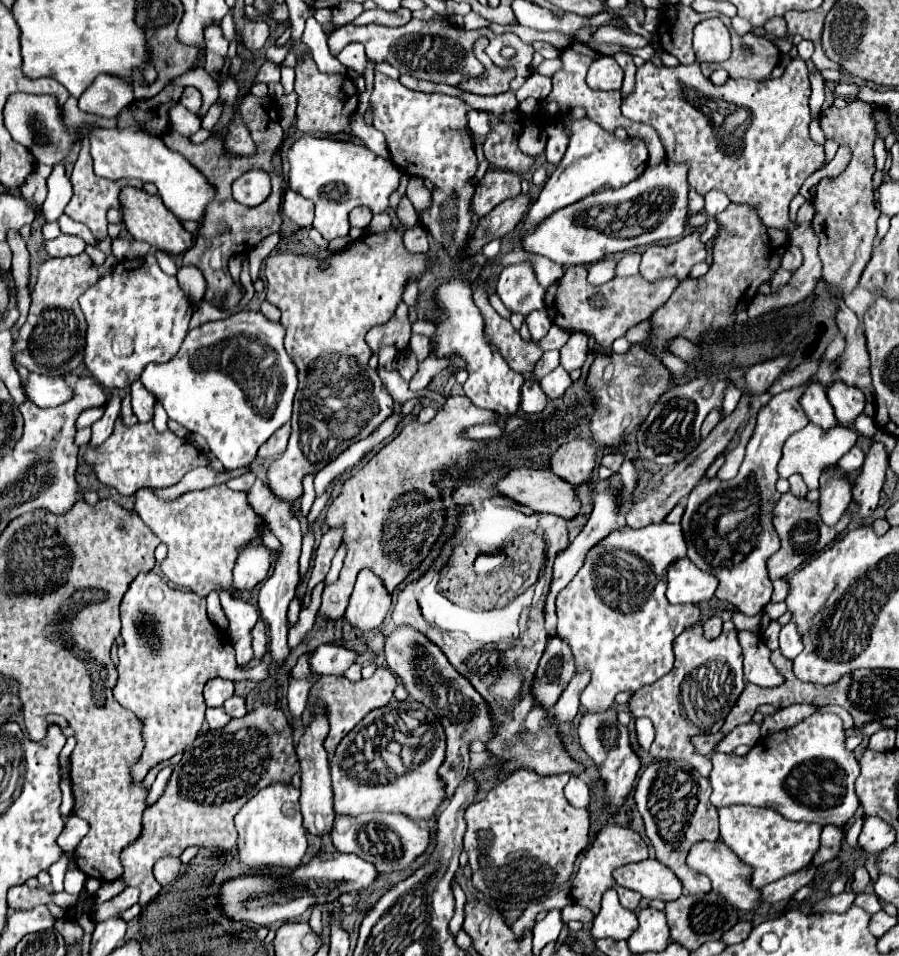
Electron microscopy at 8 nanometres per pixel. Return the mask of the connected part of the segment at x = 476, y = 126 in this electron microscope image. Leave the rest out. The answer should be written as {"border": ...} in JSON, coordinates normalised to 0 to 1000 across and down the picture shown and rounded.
{"border":[[[523,115],[521,121],[525,123],[523,136],[527,140],[528,158],[532,172],[534,172],[539,166],[536,152],[541,149],[541,142],[547,138],[547,134],[545,134],[545,121],[541,117],[532,117],[532,115]]]}

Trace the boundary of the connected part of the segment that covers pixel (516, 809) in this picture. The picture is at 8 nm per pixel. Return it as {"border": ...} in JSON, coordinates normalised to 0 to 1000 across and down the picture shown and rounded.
{"border":[[[578,804],[567,814],[558,816],[552,824],[547,824],[543,835],[527,839],[518,847],[516,889],[525,906],[525,925],[532,933],[538,935],[541,941],[567,946],[596,944],[632,923],[632,918],[638,912],[641,895],[654,885],[656,866],[654,847],[643,847],[634,843],[634,839],[627,833],[627,822],[632,820],[632,816],[634,810],[616,810],[601,814],[594,808]]]}

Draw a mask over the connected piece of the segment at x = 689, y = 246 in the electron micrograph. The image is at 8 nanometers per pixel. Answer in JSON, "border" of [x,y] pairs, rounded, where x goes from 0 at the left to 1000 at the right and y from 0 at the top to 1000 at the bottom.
{"border":[[[772,243],[743,257],[723,257],[714,266],[712,287],[719,293],[732,293],[739,289],[752,289],[754,293],[765,291],[768,280],[785,272],[785,257],[776,251],[776,247],[779,245]]]}

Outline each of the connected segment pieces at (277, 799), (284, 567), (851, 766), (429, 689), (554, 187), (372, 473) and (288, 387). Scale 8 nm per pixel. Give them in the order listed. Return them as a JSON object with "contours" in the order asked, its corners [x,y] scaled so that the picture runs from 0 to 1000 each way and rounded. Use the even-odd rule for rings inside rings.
{"contours":[[[[307,818],[289,826],[269,847],[263,851],[265,866],[265,895],[276,906],[318,906],[329,908],[340,891],[340,868],[334,851],[334,826],[325,820],[316,822]]],[[[287,500],[276,510],[274,519],[276,519],[276,527],[280,529],[280,533],[285,533],[285,538],[296,544],[298,554],[311,565],[311,573],[305,577],[305,598],[294,609],[294,613],[289,615],[287,634],[289,634],[291,646],[298,653],[298,659],[300,659],[300,684],[303,684],[303,690],[309,697],[316,697],[316,692],[318,692],[318,688],[323,684],[323,678],[318,674],[318,665],[320,665],[318,638],[320,638],[320,632],[325,630],[325,626],[329,621],[329,613],[331,613],[331,605],[334,605],[334,600],[331,600],[331,584],[334,584],[334,569],[336,569],[334,546],[327,540],[323,525],[316,525],[316,523],[307,521],[307,517],[303,517],[300,508],[296,504],[287,502]]],[[[908,745],[881,762],[850,770],[830,791],[792,789],[792,841],[796,845],[832,841],[859,845],[877,858],[939,866],[954,845],[950,816],[957,810],[952,789],[941,785],[937,753],[925,745]]],[[[443,655],[427,663],[427,686],[432,699],[447,711],[449,720],[454,722],[456,730],[472,736],[481,743],[496,766],[496,795],[492,797],[487,810],[516,810],[521,803],[521,778],[532,770],[547,770],[549,757],[545,751],[545,741],[538,730],[525,720],[525,715],[509,705],[492,680],[481,674],[472,663],[461,659],[458,655]]],[[[632,119],[625,128],[636,138],[632,157],[630,157],[625,169],[618,174],[616,182],[605,192],[603,203],[598,205],[594,215],[590,218],[590,224],[583,230],[581,241],[590,241],[592,236],[603,232],[614,222],[618,222],[618,220],[623,220],[632,213],[638,213],[638,211],[656,205],[659,201],[665,201],[672,195],[679,195],[679,197],[696,195],[699,190],[710,186],[719,176],[721,155],[719,155],[719,149],[714,144],[703,144],[701,142],[696,146],[687,146],[683,140],[676,140],[670,132],[665,132],[656,123],[641,126]]],[[[501,414],[496,423],[485,431],[485,435],[469,444],[465,439],[458,439],[447,448],[447,452],[429,464],[418,477],[414,477],[394,498],[389,498],[376,521],[372,521],[365,529],[363,546],[365,550],[383,550],[383,567],[387,569],[387,579],[383,584],[383,592],[378,596],[378,603],[372,611],[360,613],[358,619],[358,631],[354,643],[362,649],[374,650],[383,644],[387,626],[394,615],[394,607],[403,594],[412,594],[418,603],[427,607],[427,613],[432,619],[438,619],[438,615],[476,582],[478,573],[487,565],[492,550],[494,550],[494,531],[492,531],[492,519],[487,508],[483,508],[483,492],[492,490],[494,485],[505,485],[505,479],[525,479],[529,475],[541,475],[543,467],[527,462],[527,460],[516,460],[512,454],[521,446],[527,444],[547,444],[549,441],[549,431],[529,427],[518,414]]],[[[269,324],[251,335],[229,337],[211,345],[198,370],[189,379],[162,383],[156,397],[182,423],[191,439],[229,458],[234,473],[251,492],[263,492],[278,485],[285,479],[287,469],[316,441],[323,439],[325,421],[331,406],[329,383],[316,366],[316,341],[283,324]]]]}

